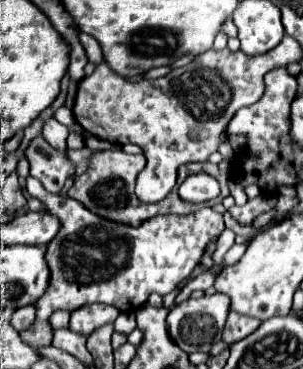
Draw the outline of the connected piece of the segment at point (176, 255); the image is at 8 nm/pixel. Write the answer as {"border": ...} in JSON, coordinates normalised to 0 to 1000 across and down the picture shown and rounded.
{"border":[[[89,482],[89,520],[129,537],[162,575],[201,596],[201,623],[155,667],[155,715],[168,726],[168,764],[142,808],[116,818],[116,873],[63,900],[76,927],[109,949],[168,932],[175,900],[162,856],[182,840],[241,846],[307,818],[366,824],[399,846],[439,846],[472,829],[492,797],[558,797],[630,732],[657,715],[677,667],[696,645],[743,623],[736,585],[703,564],[663,564],[611,591],[498,591],[472,612],[393,612],[380,602],[340,602],[340,591],[300,580],[281,558],[234,537],[162,526],[129,488]]]}

